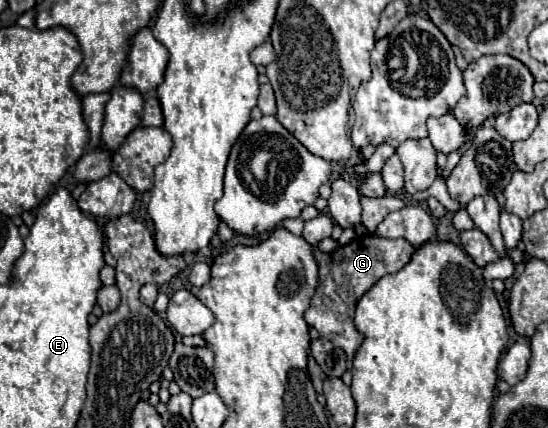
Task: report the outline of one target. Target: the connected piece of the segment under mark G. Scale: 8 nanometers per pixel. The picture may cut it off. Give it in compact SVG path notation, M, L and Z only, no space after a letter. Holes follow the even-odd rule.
M363 234L351 240L347 246L335 250L333 254L325 254L315 250L315 258L319 262L319 278L321 288L317 290L315 298L311 300L309 310L305 312L305 320L309 326L315 326L319 334L331 340L337 348L347 352L347 358L353 360L355 352L359 350L359 332L353 326L353 312L357 300L383 276L401 270L411 260L413 248L407 240L387 240L373 234ZM331 278L331 284L327 282Z

